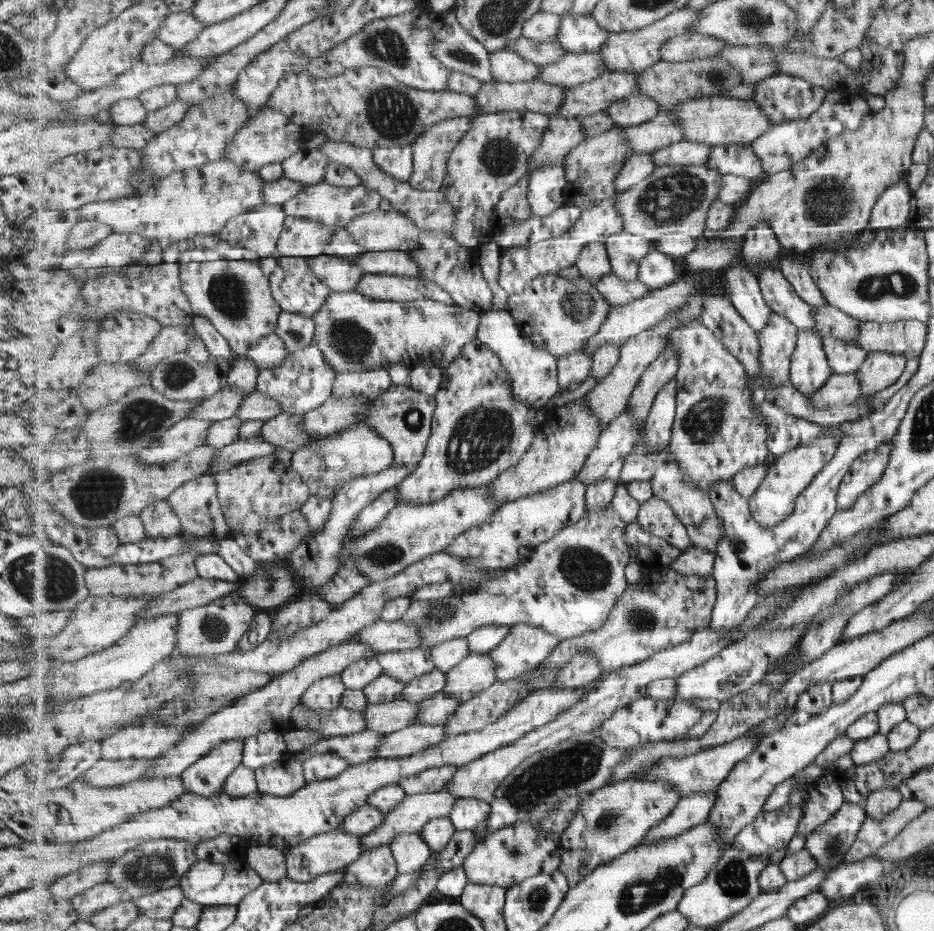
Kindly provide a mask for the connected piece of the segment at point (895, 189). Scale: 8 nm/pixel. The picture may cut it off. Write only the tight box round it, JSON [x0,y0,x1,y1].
[869,178,909,231]

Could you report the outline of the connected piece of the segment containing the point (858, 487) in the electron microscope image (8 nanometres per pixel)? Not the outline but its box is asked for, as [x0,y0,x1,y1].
[838,440,892,511]

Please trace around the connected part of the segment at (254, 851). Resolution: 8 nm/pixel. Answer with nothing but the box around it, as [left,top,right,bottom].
[245,844,288,882]

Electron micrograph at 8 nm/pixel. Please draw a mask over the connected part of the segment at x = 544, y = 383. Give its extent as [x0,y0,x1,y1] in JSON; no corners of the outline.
[476,310,561,408]

